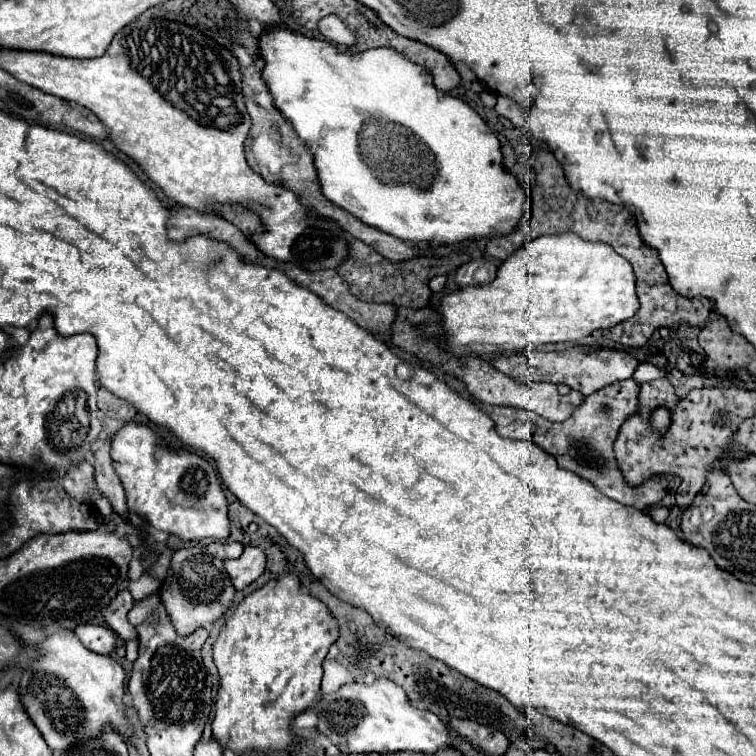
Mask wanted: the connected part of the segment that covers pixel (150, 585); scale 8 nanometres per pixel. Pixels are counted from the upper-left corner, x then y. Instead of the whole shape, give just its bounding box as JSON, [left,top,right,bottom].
[126,576,158,600]

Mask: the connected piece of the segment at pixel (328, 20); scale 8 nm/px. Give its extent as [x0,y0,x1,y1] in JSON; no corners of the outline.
[318,14,356,46]

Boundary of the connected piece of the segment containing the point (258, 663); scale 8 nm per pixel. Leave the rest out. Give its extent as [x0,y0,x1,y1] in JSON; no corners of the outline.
[212,574,338,754]

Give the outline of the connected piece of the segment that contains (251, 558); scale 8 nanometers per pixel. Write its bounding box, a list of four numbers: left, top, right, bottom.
[224,546,266,590]

